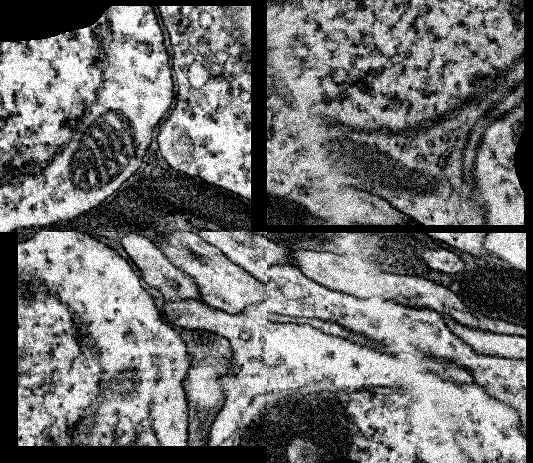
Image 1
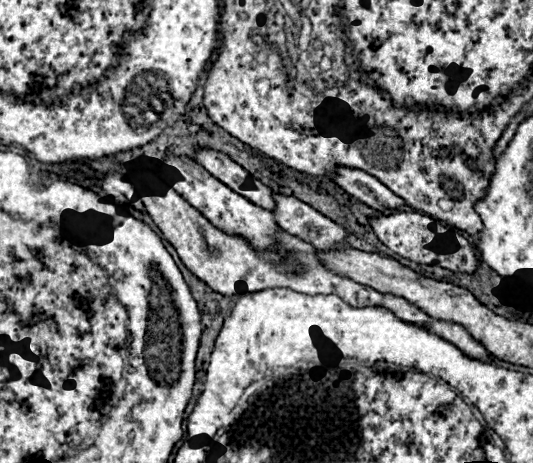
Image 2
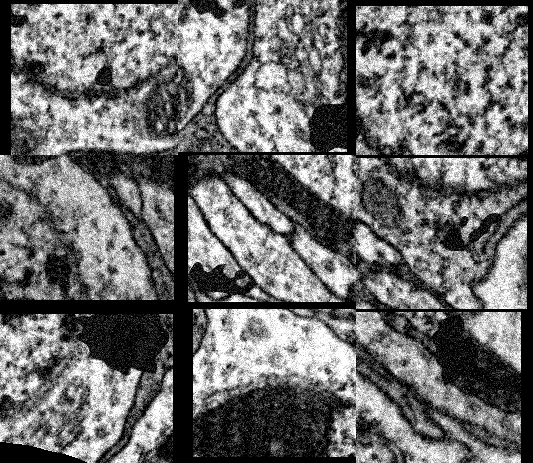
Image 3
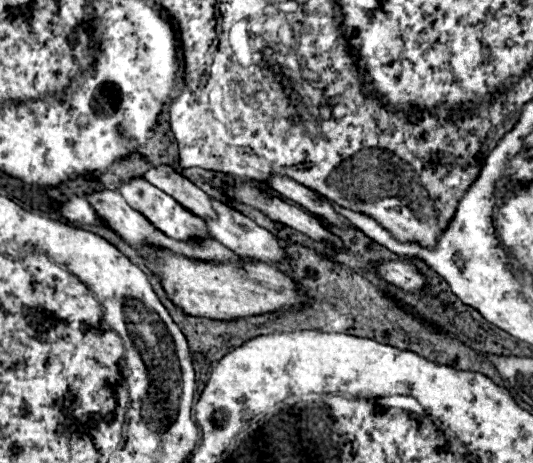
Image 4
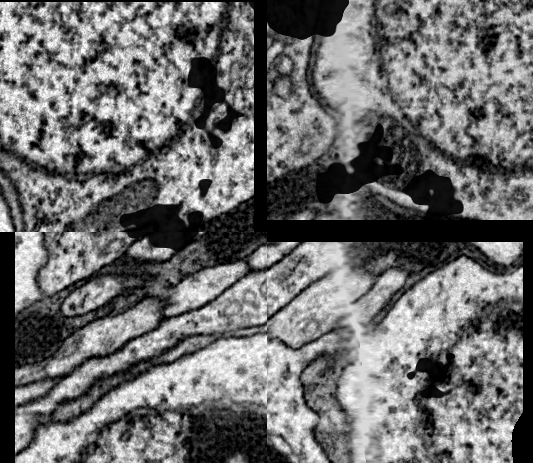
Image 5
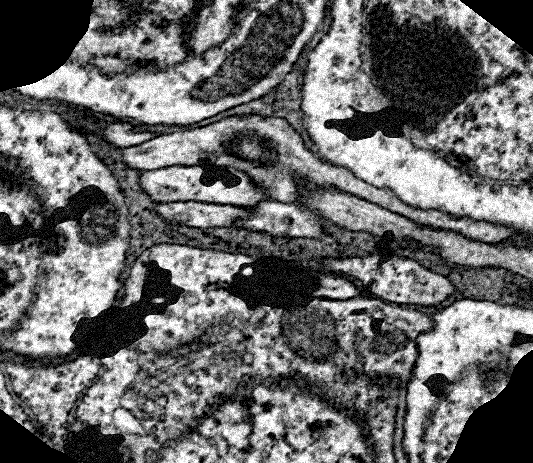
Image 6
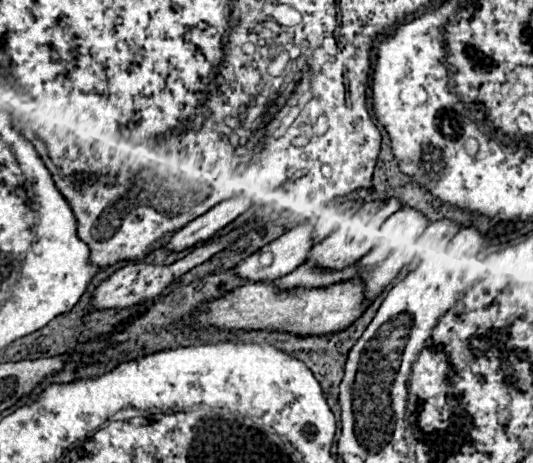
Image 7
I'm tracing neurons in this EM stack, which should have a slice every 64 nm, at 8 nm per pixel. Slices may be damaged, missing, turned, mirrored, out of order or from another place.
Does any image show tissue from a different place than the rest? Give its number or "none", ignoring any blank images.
none

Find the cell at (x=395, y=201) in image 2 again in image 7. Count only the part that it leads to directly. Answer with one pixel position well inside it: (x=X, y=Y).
(x=203, y=227)

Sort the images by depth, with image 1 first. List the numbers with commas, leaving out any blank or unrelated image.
1, 5, 3, 2, 6, 7, 4

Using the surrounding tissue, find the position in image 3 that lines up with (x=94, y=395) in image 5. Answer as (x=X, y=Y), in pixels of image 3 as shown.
(x=404, y=414)

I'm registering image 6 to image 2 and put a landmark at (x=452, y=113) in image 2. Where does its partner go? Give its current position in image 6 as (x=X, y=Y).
(x=348, y=399)

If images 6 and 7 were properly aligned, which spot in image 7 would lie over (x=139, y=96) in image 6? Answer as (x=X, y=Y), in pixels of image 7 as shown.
(x=450, y=280)

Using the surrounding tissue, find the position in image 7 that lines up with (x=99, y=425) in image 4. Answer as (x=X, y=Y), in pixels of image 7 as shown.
(x=430, y=444)

